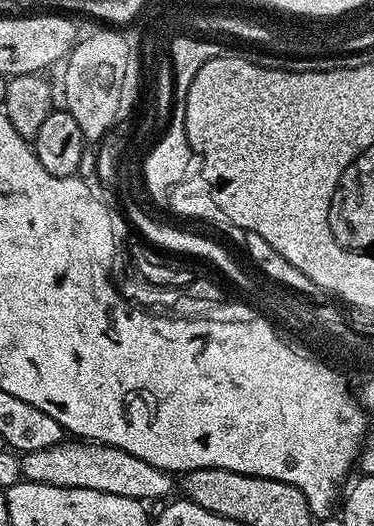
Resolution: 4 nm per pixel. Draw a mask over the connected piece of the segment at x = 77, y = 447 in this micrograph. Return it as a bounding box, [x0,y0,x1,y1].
[22,438,177,502]

